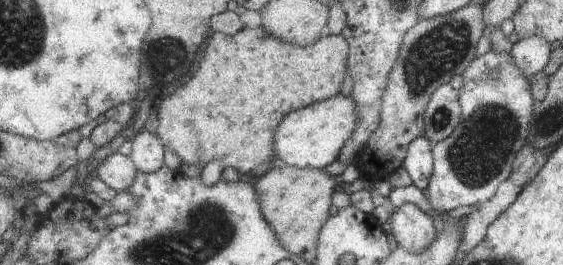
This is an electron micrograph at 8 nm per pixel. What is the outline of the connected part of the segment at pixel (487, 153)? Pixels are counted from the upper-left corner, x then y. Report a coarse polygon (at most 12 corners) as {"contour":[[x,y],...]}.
{"contour":[[508,52],[462,75],[462,118],[433,143],[425,194],[393,208],[447,217],[509,178],[536,104]]}

